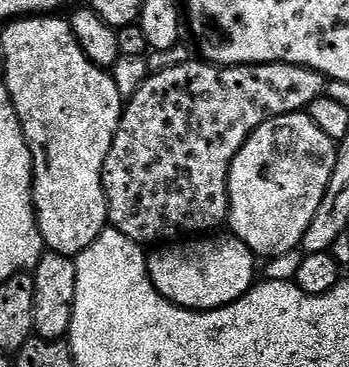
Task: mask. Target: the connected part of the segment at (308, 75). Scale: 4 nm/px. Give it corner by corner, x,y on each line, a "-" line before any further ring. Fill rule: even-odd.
190,58
185,64
162,68
149,74
132,97
127,100
121,113
121,124
117,127
115,142
107,154
107,162
103,166
103,186
109,207
109,224
127,238
131,238
142,246
157,246
162,242
173,242
178,238
193,238
198,234
209,234
220,224
224,225
229,219
229,171
233,165
235,154
247,142
247,138
263,122
276,116
289,116
292,112
308,110
311,102
325,96
327,78
307,66
294,64
240,64
230,68
222,68
220,64
210,64
200,58

